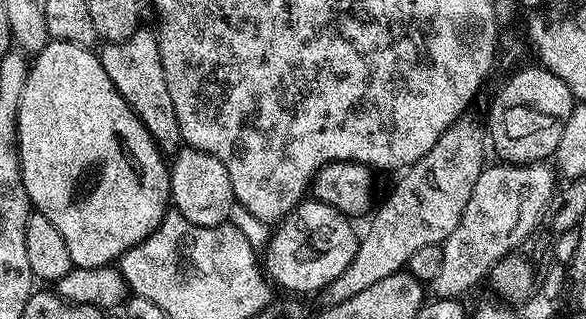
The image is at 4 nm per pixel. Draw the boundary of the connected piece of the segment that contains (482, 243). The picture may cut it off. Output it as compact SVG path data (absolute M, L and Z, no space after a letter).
M489 164L481 171L458 227L443 241L439 250L440 270L432 281L432 289L436 292L433 294L437 298L463 298L467 289L474 288L483 277L485 280L502 258L517 252L523 246L520 244L531 233L533 236L537 232L546 210L551 206L558 180L557 174L551 168L547 169L547 164L499 164Z

